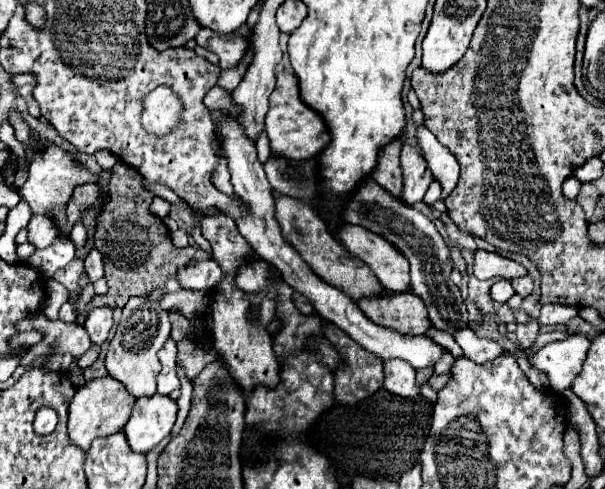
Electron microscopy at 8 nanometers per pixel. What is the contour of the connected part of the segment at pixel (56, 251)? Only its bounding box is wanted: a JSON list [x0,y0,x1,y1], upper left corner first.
[24,238,74,278]

